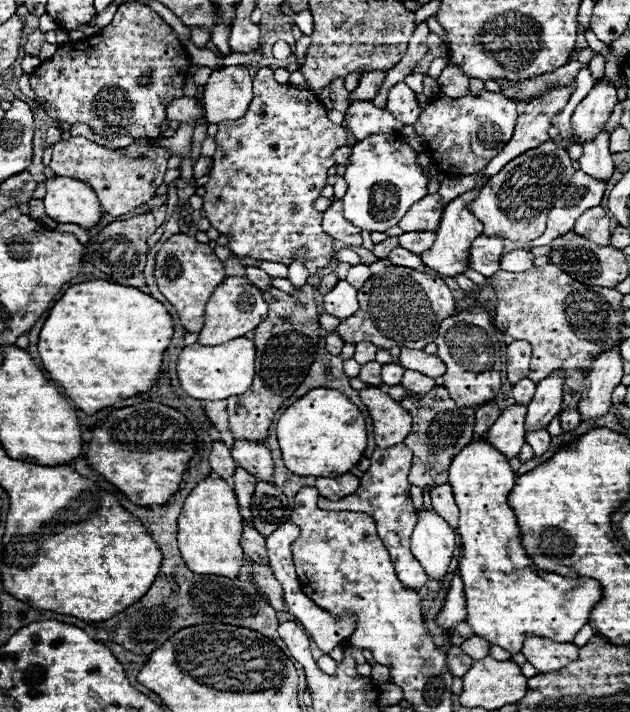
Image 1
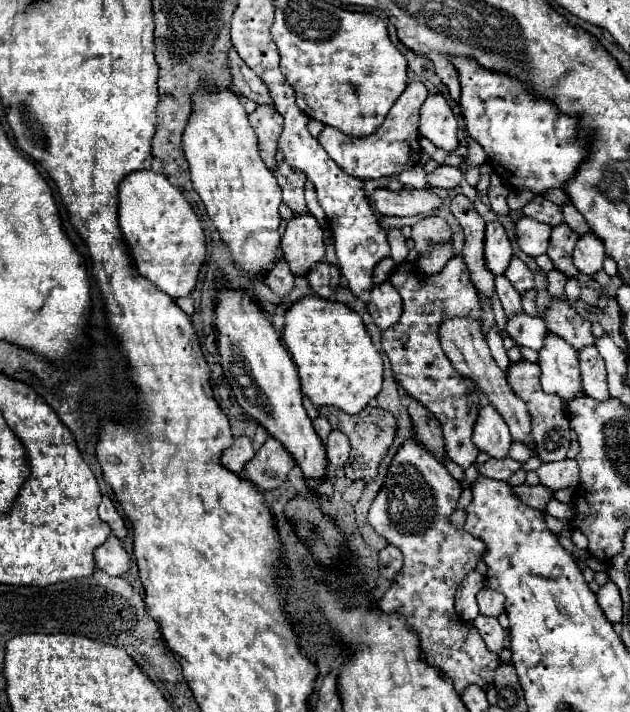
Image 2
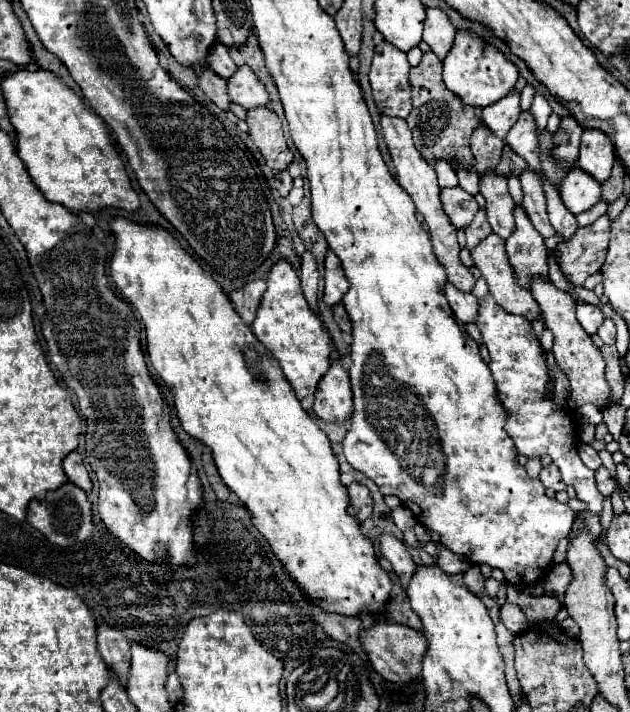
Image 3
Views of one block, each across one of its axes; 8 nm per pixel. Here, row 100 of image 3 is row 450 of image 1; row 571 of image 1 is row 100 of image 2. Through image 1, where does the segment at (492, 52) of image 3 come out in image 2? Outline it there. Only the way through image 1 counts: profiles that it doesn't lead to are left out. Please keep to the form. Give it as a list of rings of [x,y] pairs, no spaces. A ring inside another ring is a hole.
[[[454,58],[454,64],[456,64],[456,68],[458,68],[458,74],[460,74],[460,86],[462,86],[462,96],[460,96],[460,106],[462,106],[462,110],[464,110],[464,120],[466,120],[466,130],[468,130],[468,136],[470,138],[474,138],[482,148],[484,148],[484,152],[486,152],[486,156],[490,158],[490,164],[492,164],[492,168],[496,168],[494,172],[508,184],[508,186],[512,186],[512,188],[518,188],[518,190],[522,190],[522,188],[526,188],[526,190],[532,190],[534,194],[544,194],[548,188],[560,188],[574,172],[576,172],[576,168],[578,168],[578,164],[586,158],[586,140],[580,140],[578,138],[578,120],[576,118],[572,118],[572,116],[566,116],[566,114],[562,114],[554,104],[550,104],[550,102],[546,102],[546,100],[542,100],[542,98],[538,98],[532,90],[528,92],[526,90],[526,86],[522,84],[522,82],[518,82],[518,80],[514,80],[514,78],[508,78],[508,76],[502,76],[502,74],[498,74],[498,72],[490,72],[490,70],[484,70],[482,66],[478,66],[474,60],[470,60],[470,58]]]

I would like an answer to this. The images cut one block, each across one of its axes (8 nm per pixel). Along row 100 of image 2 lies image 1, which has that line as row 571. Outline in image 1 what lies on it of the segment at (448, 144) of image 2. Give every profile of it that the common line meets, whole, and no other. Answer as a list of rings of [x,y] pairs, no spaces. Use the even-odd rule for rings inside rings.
[[[418,510],[418,524],[412,534],[412,554],[428,578],[442,582],[454,552],[454,530],[434,510]]]

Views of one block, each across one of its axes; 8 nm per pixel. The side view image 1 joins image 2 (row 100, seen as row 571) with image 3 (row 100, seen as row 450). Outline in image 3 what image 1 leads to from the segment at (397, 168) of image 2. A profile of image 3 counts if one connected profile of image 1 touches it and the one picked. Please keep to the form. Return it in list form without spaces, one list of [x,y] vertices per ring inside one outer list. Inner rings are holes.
[[[380,42],[374,50],[370,68],[370,86],[380,114],[406,118],[412,110],[410,100],[410,64],[406,54],[388,42]]]

